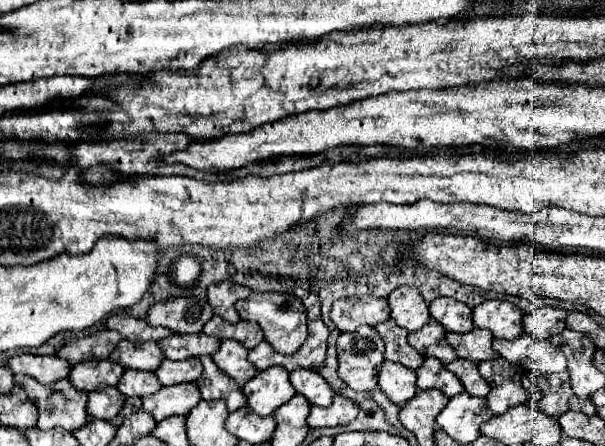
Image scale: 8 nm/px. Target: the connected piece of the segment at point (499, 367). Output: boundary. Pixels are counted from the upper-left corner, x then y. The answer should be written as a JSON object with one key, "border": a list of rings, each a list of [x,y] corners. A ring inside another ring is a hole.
{"border":[[[504,358],[480,362],[480,376],[490,384],[490,394],[486,402],[494,414],[504,414],[510,406],[522,404],[528,400],[528,392],[522,386],[520,370]]]}

